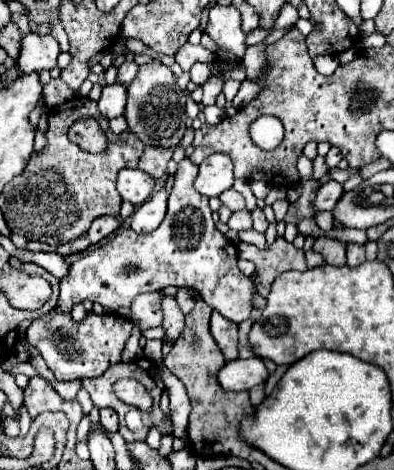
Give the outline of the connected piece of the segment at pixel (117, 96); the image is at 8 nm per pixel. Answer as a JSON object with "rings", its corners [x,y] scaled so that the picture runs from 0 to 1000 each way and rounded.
{"rings":[[[272,179],[261,183],[261,200],[251,209],[251,238],[272,255],[297,251],[317,238],[317,213],[322,213],[322,187],[312,179]]]}

